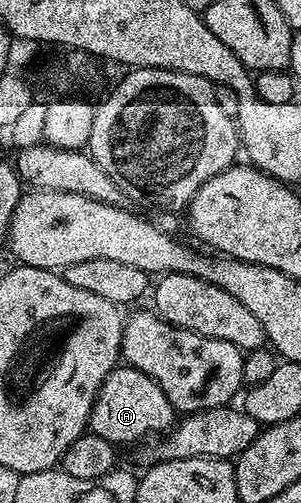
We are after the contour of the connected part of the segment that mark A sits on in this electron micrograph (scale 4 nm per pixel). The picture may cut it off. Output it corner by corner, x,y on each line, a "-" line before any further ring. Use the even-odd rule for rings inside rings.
119,364
106,377
100,392
94,401
88,423
89,433
103,437
117,448
130,446
133,442
142,442
145,438
153,439
171,429
176,422
174,405
164,394
164,388
135,366

